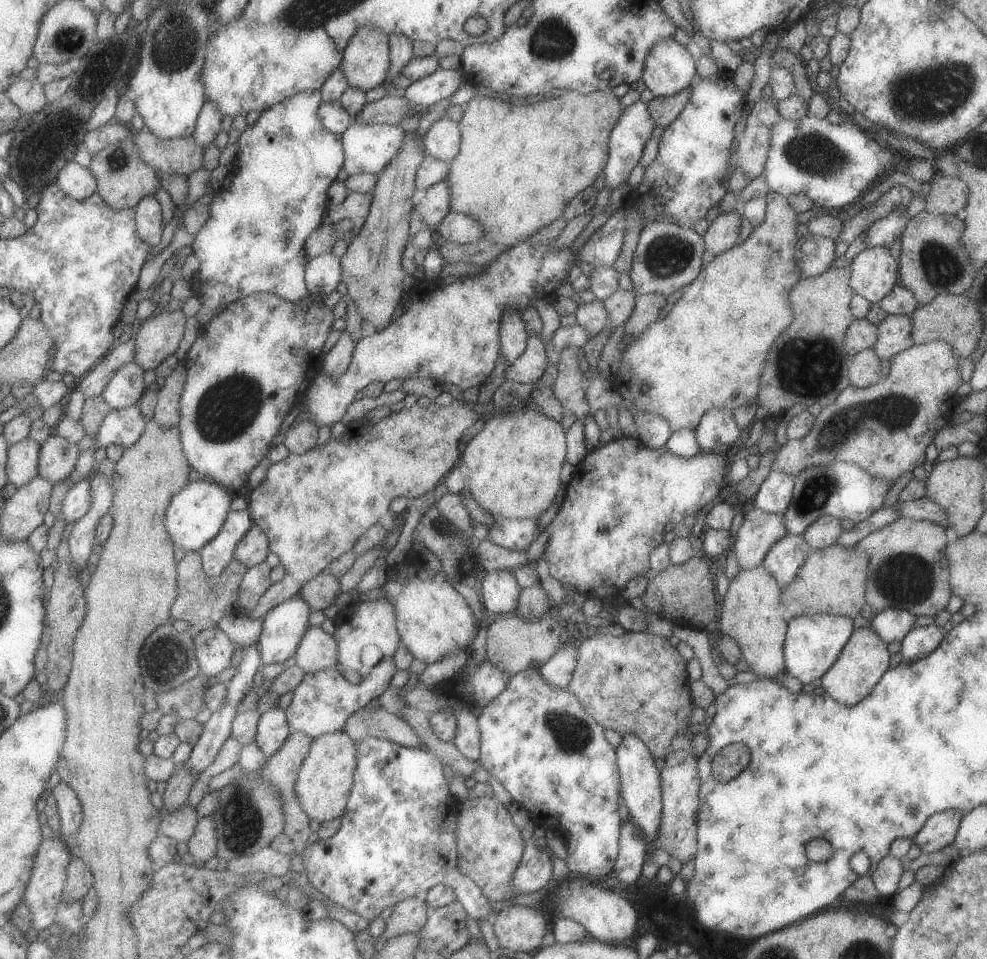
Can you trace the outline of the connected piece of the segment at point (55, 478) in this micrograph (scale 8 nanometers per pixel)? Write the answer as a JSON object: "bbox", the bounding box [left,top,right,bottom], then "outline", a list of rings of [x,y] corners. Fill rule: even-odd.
{"bbox":[41,432,82,484],"outline":[[[54,432],[41,451],[41,476],[54,484],[66,481],[76,470],[82,447]]]}

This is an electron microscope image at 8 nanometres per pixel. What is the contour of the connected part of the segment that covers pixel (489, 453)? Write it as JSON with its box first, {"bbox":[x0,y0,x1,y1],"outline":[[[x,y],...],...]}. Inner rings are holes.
{"bbox":[462,402,569,520],"outline":[[[532,402],[508,409],[500,416],[492,417],[485,429],[478,433],[469,443],[462,456],[463,464],[467,467],[471,477],[472,488],[470,492],[476,497],[477,503],[493,516],[506,516],[506,518],[526,520],[540,518],[558,498],[562,490],[562,472],[564,464],[568,461],[569,431],[542,412]]]}

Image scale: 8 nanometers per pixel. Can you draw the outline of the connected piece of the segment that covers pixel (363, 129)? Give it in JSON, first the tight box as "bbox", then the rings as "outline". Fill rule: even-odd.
{"bbox":[344,119,409,177],"outline":[[[354,119],[350,129],[344,134],[344,145],[347,149],[345,169],[350,176],[372,173],[378,177],[400,155],[408,138],[409,132],[399,125],[363,124]]]}

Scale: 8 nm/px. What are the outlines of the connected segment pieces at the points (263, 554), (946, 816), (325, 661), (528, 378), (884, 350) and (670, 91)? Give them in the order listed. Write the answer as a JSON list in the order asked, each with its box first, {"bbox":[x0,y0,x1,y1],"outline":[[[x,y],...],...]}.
[{"bbox":[236,525,273,570],"outline":[[[256,525],[239,545],[236,558],[250,570],[267,562],[270,552],[273,552],[271,538],[259,525]]]},{"bbox":[913,810,964,854],"outline":[[[946,810],[933,814],[913,836],[913,843],[920,848],[922,854],[932,854],[950,846],[956,838],[964,812]]]},{"bbox":[296,626,342,674],"outline":[[[311,626],[296,658],[297,664],[308,674],[325,669],[337,671],[342,666],[339,643],[323,626]]]},{"bbox":[502,330,550,386],"outline":[[[534,330],[532,334],[526,354],[514,366],[506,368],[506,379],[502,383],[503,386],[512,380],[534,385],[548,374],[550,360],[546,352],[546,341],[538,336],[538,330]]]},{"bbox":[872,315,914,360],"outline":[[[888,315],[878,325],[878,340],[872,350],[881,359],[891,360],[914,345],[911,315]]]},{"bbox":[641,38,696,97],"outline":[[[664,38],[652,46],[641,80],[655,97],[674,96],[690,86],[696,73],[693,52],[674,38]]]}]

